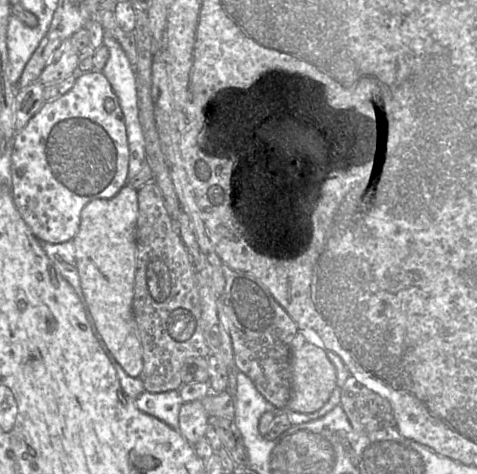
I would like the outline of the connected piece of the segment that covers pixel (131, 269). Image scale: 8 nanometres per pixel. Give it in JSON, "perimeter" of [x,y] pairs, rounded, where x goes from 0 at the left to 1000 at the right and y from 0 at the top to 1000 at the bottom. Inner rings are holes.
{"perimeter":[[[262,390],[239,416],[199,420],[170,447],[164,492],[153,504],[170,610],[182,639],[182,665],[199,679],[226,736],[275,795],[291,795],[300,778],[298,730],[279,669],[277,639],[285,565],[285,470],[289,460],[289,401]]]}

